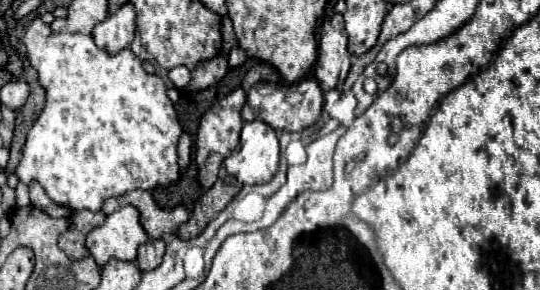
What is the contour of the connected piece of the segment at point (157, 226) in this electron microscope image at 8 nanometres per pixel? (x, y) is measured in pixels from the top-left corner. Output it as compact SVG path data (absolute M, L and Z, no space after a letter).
M141 189L129 191L111 201L117 205L133 205L139 211L139 221L141 221L145 233L151 239L159 239L165 233L175 233L179 229L179 225L183 225L189 219L185 207L175 207L171 211L163 211L155 205L151 193L141 191Z

